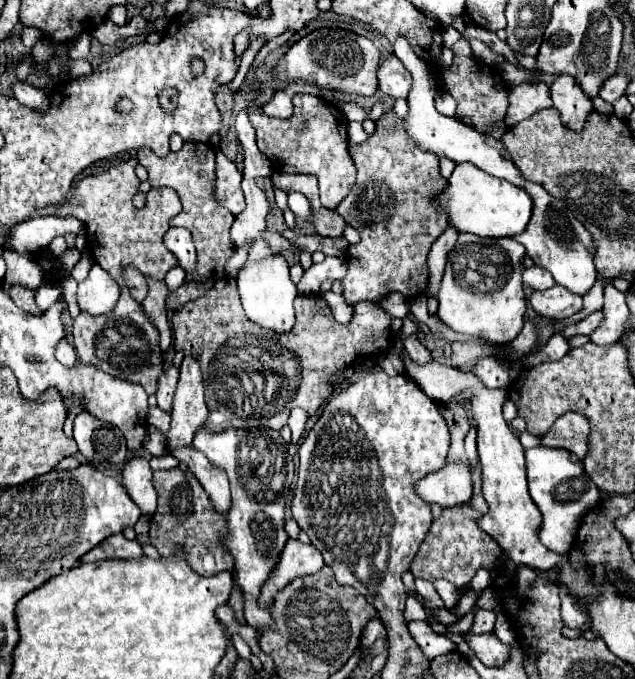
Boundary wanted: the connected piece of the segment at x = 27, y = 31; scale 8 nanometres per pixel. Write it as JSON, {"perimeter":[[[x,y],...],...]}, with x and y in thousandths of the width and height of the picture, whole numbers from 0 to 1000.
{"perimeter":[[[38,40],[38,46],[35,46],[35,60],[38,60],[38,66],[41,69],[54,69],[60,60],[66,60],[69,57],[69,49],[63,46],[63,43],[57,43],[57,40]]]}

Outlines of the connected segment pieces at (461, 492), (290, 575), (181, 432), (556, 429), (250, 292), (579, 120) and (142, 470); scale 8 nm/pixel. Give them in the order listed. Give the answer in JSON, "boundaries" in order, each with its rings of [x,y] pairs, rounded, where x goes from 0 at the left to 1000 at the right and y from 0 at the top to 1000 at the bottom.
{"boundaries":[[[[702,682],[693,694],[661,705],[655,711],[655,726],[674,738],[690,741],[693,747],[715,747],[740,738],[743,732],[743,694],[734,682]]],[[[454,794],[447,811],[441,814],[441,826],[435,832],[435,841],[428,841],[422,859],[416,859],[416,865],[413,865],[409,891],[428,888],[428,879],[447,862],[454,862],[454,856],[485,847],[485,844],[498,844],[507,835],[510,835],[510,826],[507,826],[507,817],[498,806],[479,803],[469,794]]],[[[293,523],[283,541],[283,561],[274,582],[271,626],[265,652],[299,655],[312,629],[328,617],[328,596],[321,591],[321,558],[309,523]]],[[[891,608],[854,644],[854,655],[885,658],[904,667],[913,679],[920,679],[926,670],[926,641],[929,620],[913,608]]],[[[435,373],[428,378],[409,381],[409,384],[391,384],[375,399],[372,417],[375,417],[381,452],[394,473],[400,473],[403,479],[409,479],[416,485],[435,487],[435,490],[450,490],[460,485],[460,479],[463,479],[460,443],[469,434],[469,429],[466,429],[466,420],[457,414],[454,384],[447,381],[444,373]]],[[[882,110],[866,125],[866,143],[872,161],[879,161],[882,166],[885,181],[901,193],[913,193],[923,181],[926,166],[935,161],[932,149],[920,140],[907,116],[901,116],[898,110]]],[[[208,673],[192,691],[192,703],[195,703],[192,711],[195,711],[202,729],[220,747],[224,758],[239,761],[246,753],[249,729],[246,729],[243,711],[239,711],[239,691],[233,685],[233,676]]]]}

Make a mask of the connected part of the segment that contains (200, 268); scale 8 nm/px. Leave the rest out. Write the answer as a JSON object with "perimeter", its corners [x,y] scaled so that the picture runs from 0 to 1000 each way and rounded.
{"perimeter":[[[293,208],[290,219],[280,225],[268,225],[261,231],[243,228],[236,219],[217,219],[217,237],[233,252],[233,267],[239,275],[271,275],[283,296],[283,317],[268,323],[268,331],[293,334],[309,358],[312,390],[306,402],[293,402],[293,417],[265,437],[265,446],[293,446],[315,437],[328,426],[328,411],[343,411],[353,405],[353,387],[365,376],[369,361],[362,355],[362,334],[369,328],[369,317],[340,296],[340,255],[337,255],[337,219],[328,211]]]}

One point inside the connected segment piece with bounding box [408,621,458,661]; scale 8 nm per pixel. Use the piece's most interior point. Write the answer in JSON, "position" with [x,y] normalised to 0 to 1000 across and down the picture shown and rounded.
{"position":[680,948]}

